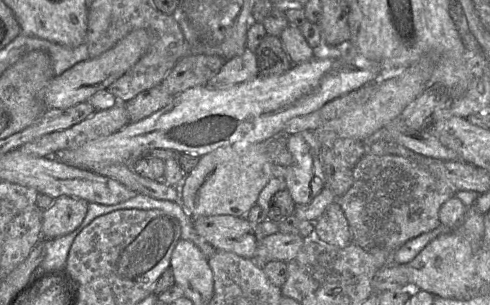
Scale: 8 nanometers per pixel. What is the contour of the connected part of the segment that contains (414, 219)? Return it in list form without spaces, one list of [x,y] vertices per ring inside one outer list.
[[[366,153],[353,167],[352,172],[352,186],[337,200],[349,223],[352,242],[364,249],[378,247],[394,251],[409,240],[436,229],[440,226],[440,207],[455,194],[454,189],[446,182],[416,162],[399,155]]]

